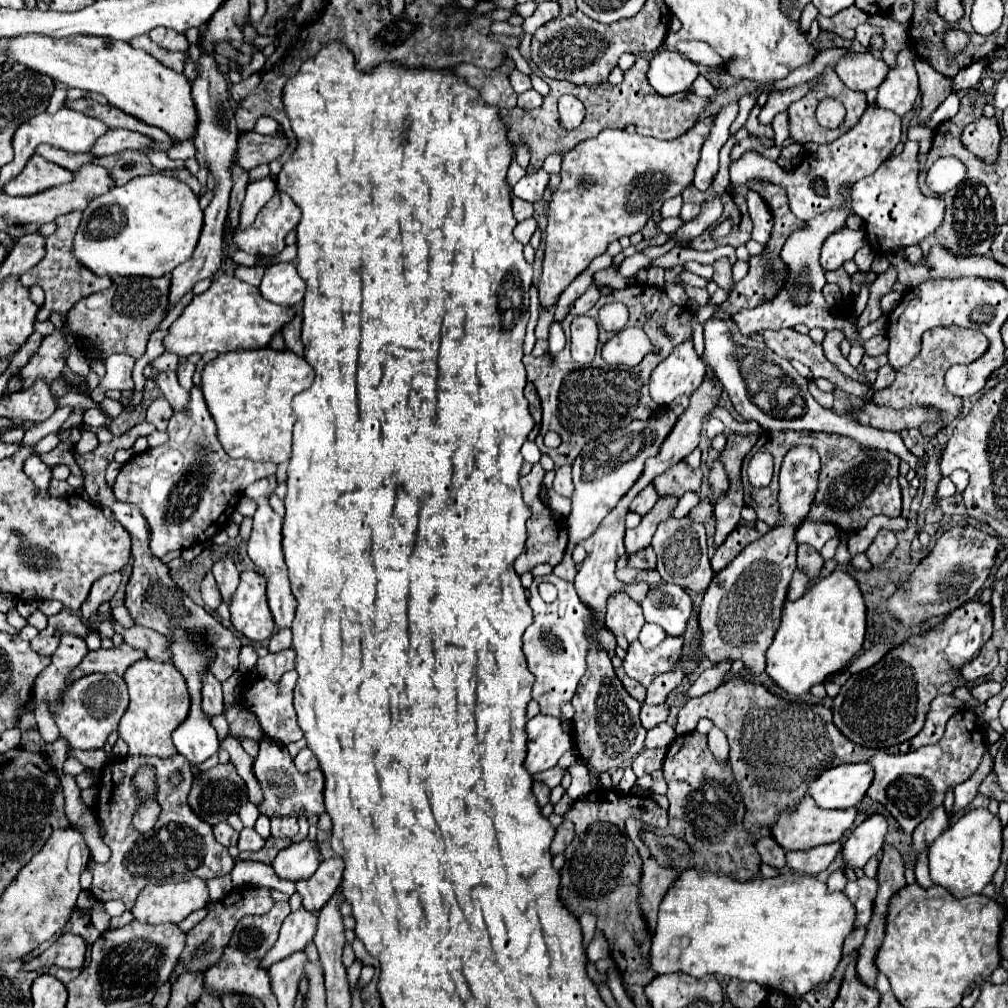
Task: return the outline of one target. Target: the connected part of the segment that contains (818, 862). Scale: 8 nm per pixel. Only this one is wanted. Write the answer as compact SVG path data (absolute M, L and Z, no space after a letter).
M828 843L806 851L788 851L786 865L792 871L804 873L804 875L816 875L820 871L826 871L826 867L834 861L838 849L840 849L840 843Z

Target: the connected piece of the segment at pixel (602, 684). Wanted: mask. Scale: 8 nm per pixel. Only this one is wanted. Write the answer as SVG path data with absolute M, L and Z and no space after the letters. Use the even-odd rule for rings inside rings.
M592 643L592 649L586 657L586 673L580 679L576 697L572 699L574 707L574 747L579 756L593 767L600 776L616 767L622 767L644 747L646 729L640 725L640 703L634 697L628 697L626 689L620 685L620 679L614 673L606 649L600 649ZM600 737L606 737L606 747L600 743Z

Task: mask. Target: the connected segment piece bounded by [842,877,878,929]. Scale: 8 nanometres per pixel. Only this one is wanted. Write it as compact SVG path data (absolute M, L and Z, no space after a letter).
M858 877L856 881L848 879L842 893L852 901L852 907L856 909L856 929L868 925L872 917L872 905L874 905L876 891L878 891L876 879L870 879L870 877Z

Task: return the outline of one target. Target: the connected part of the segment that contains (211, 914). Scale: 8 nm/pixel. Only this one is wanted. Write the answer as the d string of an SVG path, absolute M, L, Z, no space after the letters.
M248 887L248 889L234 889L230 891L226 897L218 899L218 901L210 901L206 905L208 915L186 933L186 945L184 951L180 953L180 963L176 963L176 969L170 975L170 983L176 981L176 977L180 977L180 973L204 973L208 967L216 965L216 961L220 961L230 935L236 927L236 923L246 917L246 915L266 915L270 909L274 907L274 899L270 897L270 891L266 887Z

